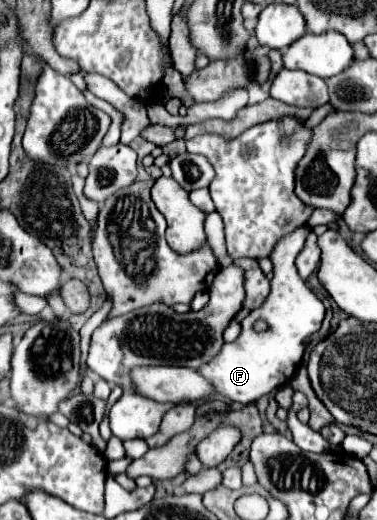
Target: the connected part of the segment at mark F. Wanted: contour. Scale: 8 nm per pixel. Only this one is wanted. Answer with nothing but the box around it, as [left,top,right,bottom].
[199,225,325,405]

